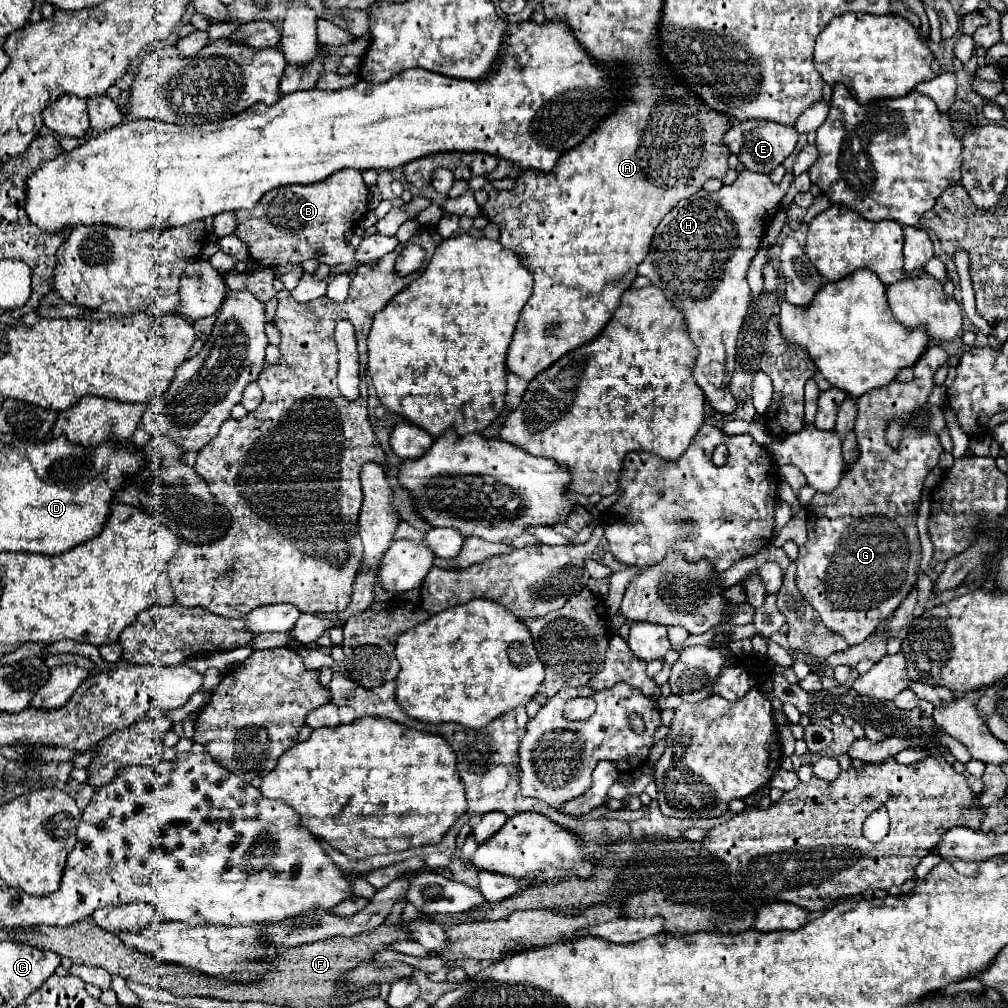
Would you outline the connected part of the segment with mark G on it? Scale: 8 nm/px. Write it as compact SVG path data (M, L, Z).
M930 345L924 351L924 355L920 355L920 359L914 363L914 375L916 377L914 377L912 383L890 383L886 387L872 389L872 391L868 391L868 393L864 393L864 395L860 395L856 399L856 403L858 403L858 415L856 415L856 423L854 423L854 435L856 435L856 441L858 441L858 459L844 471L842 481L840 481L840 485L838 485L836 491L832 491L832 493L816 493L814 499L810 501L810 505L808 505L808 541L804 543L804 547L800 547L800 553L798 553L796 561L794 561L796 567L798 567L798 571L796 571L796 585L798 585L800 593L804 595L804 599L818 611L822 623L828 629L832 629L838 635L842 635L848 641L848 645L860 645L862 641L866 641L874 633L874 629L878 627L878 623L882 619L888 619L896 611L896 607L902 603L902 599L910 593L910 589L916 583L918 571L920 571L920 559L922 559L922 555L920 555L920 539L918 539L918 529L916 529L916 515L918 515L918 505L920 505L920 491L924 487L926 475L930 473L932 467L938 465L938 457L942 455L944 449L940 447L940 439L936 435L932 435L932 433L918 433L914 429L908 429L906 435L904 435L904 439L900 441L900 447L898 449L892 449L886 443L886 439L884 439L884 429L886 429L886 425L888 425L888 421L892 417L906 417L914 407L920 407L920 405L924 405L928 401L928 397L932 393L932 387L934 387L934 373L938 371L940 365L946 363L946 359L948 359L948 355L946 355L946 351L940 345Z

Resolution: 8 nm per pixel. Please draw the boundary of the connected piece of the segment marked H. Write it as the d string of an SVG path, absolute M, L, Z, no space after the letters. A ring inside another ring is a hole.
M752 171L738 173L738 179L732 185L724 185L716 193L708 193L700 189L688 199L682 199L656 227L650 253L638 265L638 275L648 277L654 287L662 289L666 297L676 297L676 307L682 313L688 335L692 343L698 347L698 357L694 363L694 379L702 387L708 403L728 415L736 411L736 399L728 389L732 371L734 371L737 357L737 339L744 324L748 303L750 303L750 287L746 281L746 269L750 259L754 257L756 249L760 247L760 239L764 237L770 219L778 211L780 199L786 195L794 175L786 173L780 183L772 183L768 175L758 175Z

